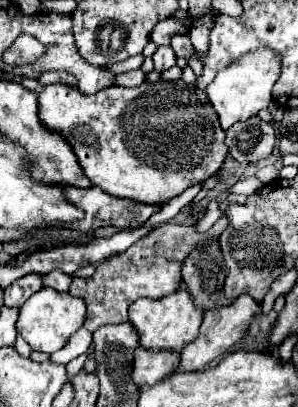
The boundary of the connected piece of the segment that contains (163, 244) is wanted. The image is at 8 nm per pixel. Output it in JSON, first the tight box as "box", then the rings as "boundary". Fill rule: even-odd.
{"box":[71,201,229,332],"boundary":[[[229,201],[220,203],[222,217],[205,233],[199,233],[194,226],[175,226],[175,224],[161,224],[153,228],[147,236],[143,236],[139,242],[135,242],[125,252],[105,260],[99,264],[99,272],[95,272],[91,278],[73,278],[71,282],[71,294],[85,300],[87,316],[85,316],[85,328],[89,332],[95,332],[99,326],[105,324],[119,324],[127,322],[127,308],[137,298],[161,298],[169,296],[175,290],[179,290],[183,278],[181,278],[181,266],[185,258],[191,254],[191,250],[198,245],[207,246],[227,228],[226,211]]]}

